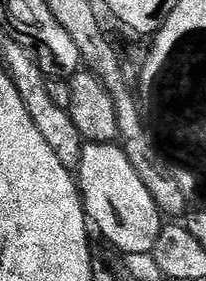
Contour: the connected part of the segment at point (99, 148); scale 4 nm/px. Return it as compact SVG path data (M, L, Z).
M86 143L77 167L77 185L90 225L103 233L105 241L112 242L123 254L150 255L157 244L157 236L163 231L165 219L159 215L156 195L145 188L141 176L137 176L133 164L129 164L129 156L125 156L122 145Z

